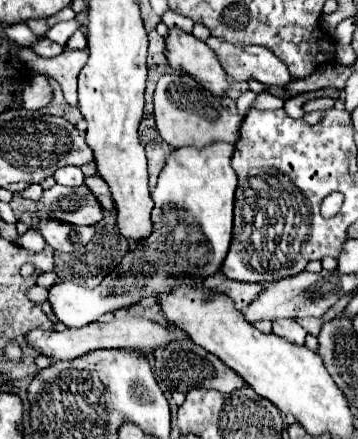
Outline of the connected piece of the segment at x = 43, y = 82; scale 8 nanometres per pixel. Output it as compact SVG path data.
M33 73L23 89L23 106L29 110L39 110L53 100L53 88L45 76Z

